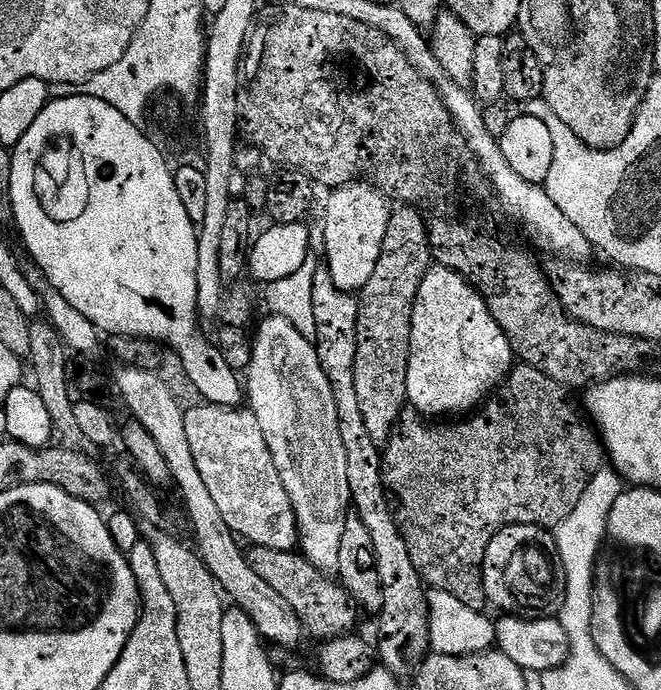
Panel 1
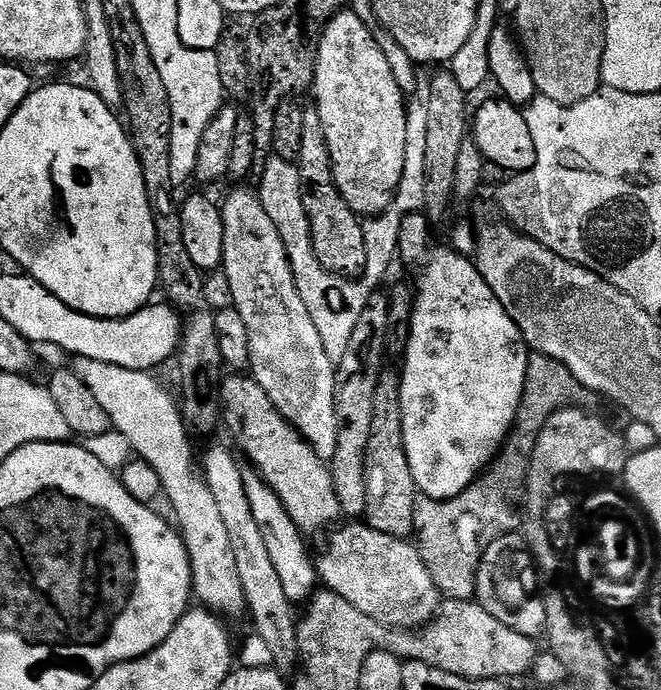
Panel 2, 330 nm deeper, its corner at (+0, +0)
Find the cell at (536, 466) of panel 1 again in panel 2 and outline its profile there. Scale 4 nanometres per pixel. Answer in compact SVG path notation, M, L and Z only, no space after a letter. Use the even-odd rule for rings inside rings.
M529 355L520 409L512 424L511 432L504 439L504 447L500 449L495 460L480 473L479 478L469 488L462 490L462 494L449 500L417 499L414 510L414 543L426 570L430 570L430 576L434 578L434 586L444 600L471 600L475 597L476 575L480 569L484 551L521 527L520 503L526 500L528 471L532 468L534 446L538 442L542 426L546 426L548 419L559 408L579 405L583 396L586 396L586 389L580 385L578 378L574 378L574 374L570 374L565 364L549 356Z

